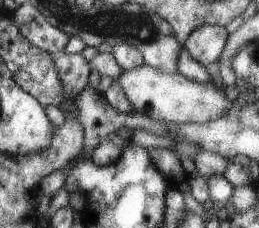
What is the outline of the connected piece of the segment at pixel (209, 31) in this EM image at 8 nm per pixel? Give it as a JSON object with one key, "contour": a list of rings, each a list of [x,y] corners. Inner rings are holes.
{"contour":[[[202,25],[183,42],[183,47],[202,66],[218,61],[227,45],[230,30],[218,25]]]}

